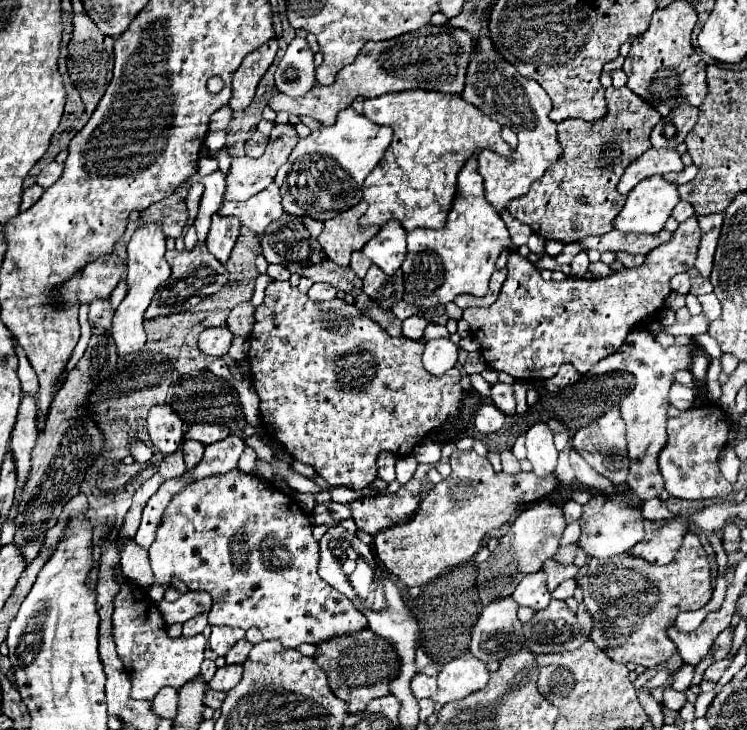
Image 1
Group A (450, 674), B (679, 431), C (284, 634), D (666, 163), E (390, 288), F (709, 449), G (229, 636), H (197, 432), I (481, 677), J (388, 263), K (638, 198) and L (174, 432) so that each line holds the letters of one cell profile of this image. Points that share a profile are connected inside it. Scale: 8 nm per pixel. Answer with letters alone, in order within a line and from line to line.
A I
B F
C
D
E
G
H
J
K
L

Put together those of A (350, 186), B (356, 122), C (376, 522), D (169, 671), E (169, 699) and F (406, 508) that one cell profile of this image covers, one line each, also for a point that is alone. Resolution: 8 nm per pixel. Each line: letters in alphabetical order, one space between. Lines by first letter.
A B
C F
D
E

